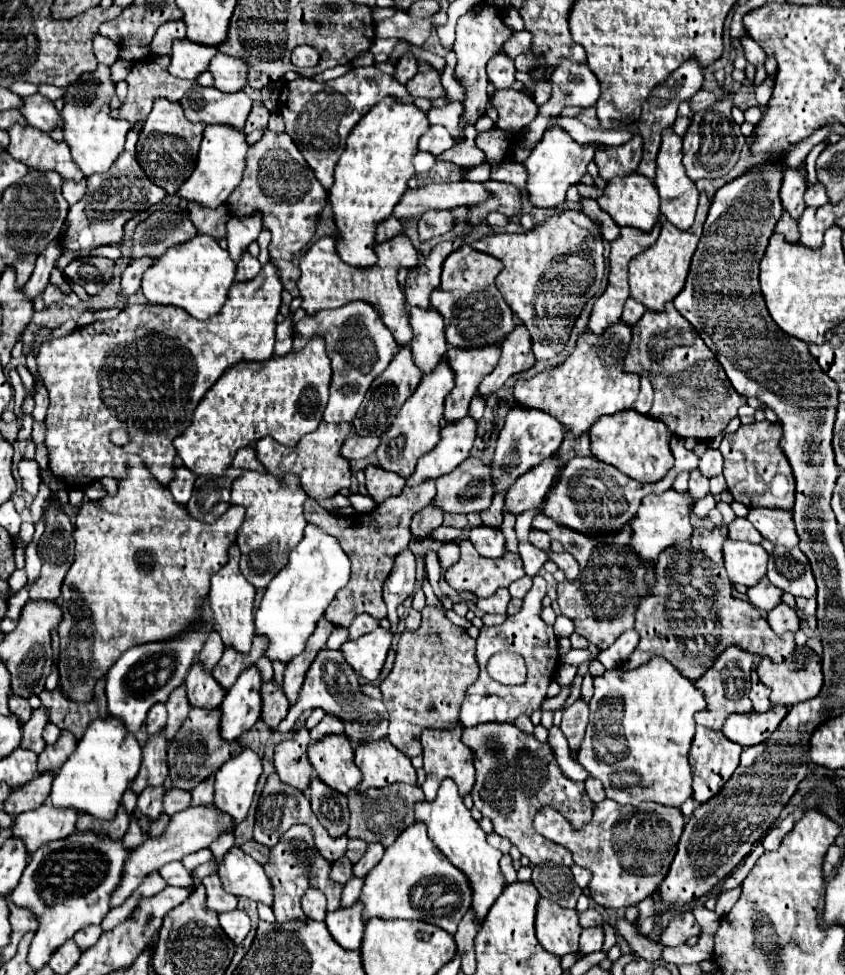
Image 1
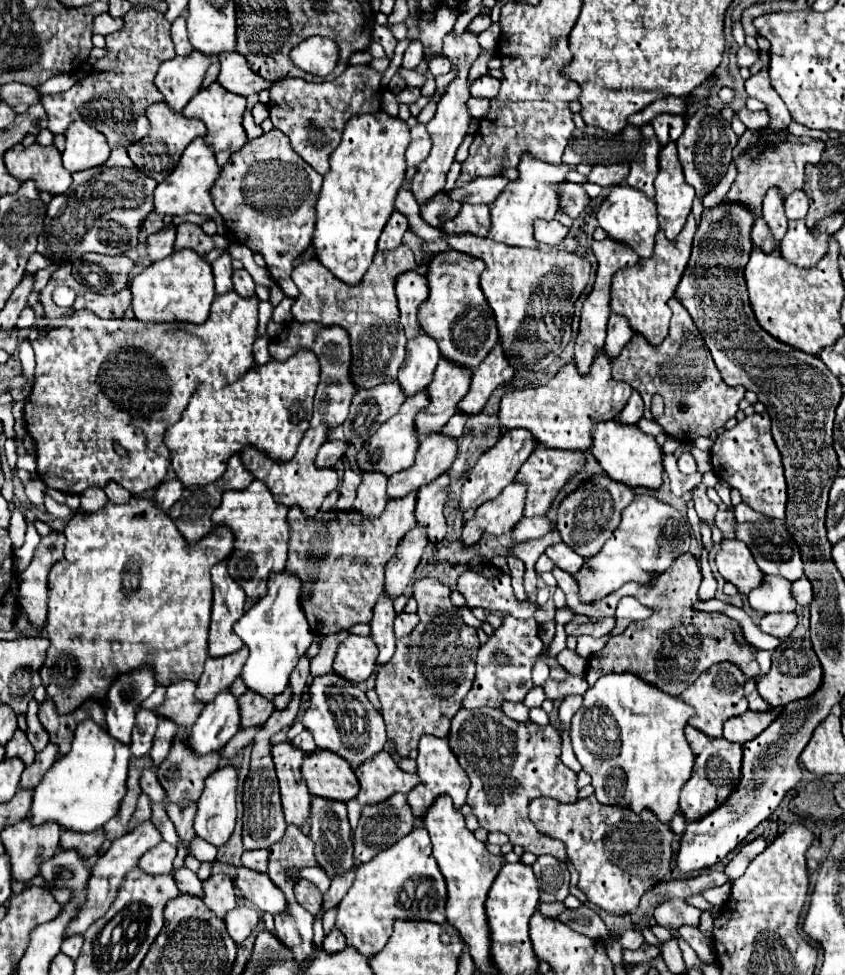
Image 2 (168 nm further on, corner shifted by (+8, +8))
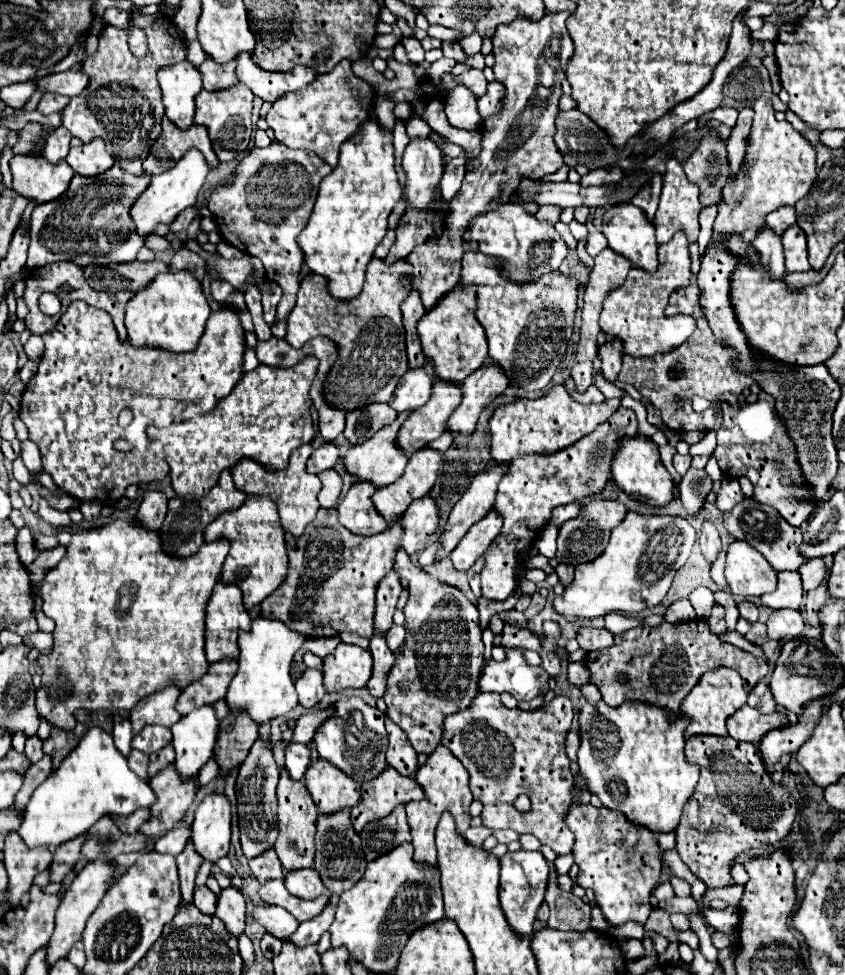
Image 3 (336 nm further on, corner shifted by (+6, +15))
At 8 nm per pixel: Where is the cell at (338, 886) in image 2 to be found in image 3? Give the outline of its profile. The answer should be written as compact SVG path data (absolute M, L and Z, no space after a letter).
M333 896L333 908L329 908L329 912L321 912L321 916L317 916L317 920L309 920L309 922L303 922L295 934L287 936L287 938L281 938L283 942L291 942L295 944L297 948L305 948L309 944L317 944L319 938L323 936L323 932L329 930L329 924L333 922L333 916L335 916L335 908L337 908L337 896Z

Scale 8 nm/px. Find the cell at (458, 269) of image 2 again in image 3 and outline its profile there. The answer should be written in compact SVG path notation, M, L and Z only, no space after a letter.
M459 286L437 304L437 308L429 310L417 324L419 340L425 358L433 364L435 378L443 382L461 384L469 374L473 374L477 368L485 364L487 356L487 344L485 344L485 332L481 324L477 324L477 318L473 316L475 308L475 288L473 286Z

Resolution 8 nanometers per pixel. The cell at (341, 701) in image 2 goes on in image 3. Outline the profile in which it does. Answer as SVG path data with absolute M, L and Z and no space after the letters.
M345 698L333 706L333 716L327 718L315 732L319 756L331 762L335 768L345 772L355 782L363 784L375 780L385 768L385 752L389 746L387 732L385 732L385 714L377 708L367 706L361 698Z

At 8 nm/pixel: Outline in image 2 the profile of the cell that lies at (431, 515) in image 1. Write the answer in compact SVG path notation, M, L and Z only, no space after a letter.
M415 525L399 543L397 553L385 567L385 589L391 591L391 595L399 597L405 587L413 579L413 571L427 547L427 531L423 525Z

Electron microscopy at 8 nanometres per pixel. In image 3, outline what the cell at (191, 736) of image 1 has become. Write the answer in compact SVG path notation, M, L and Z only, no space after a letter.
M173 764L165 768L165 772L153 776L149 780L151 790L155 792L157 800L153 808L149 808L151 818L141 824L139 832L143 832L147 838L159 838L165 832L169 832L185 812L193 806L197 796L197 778L193 778L189 784L179 784L177 772L173 772Z

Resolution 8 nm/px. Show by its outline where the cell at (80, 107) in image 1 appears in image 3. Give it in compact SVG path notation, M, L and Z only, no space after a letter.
M93 140L79 148L71 148L65 160L75 170L75 174L85 178L95 178L115 164L113 156L105 150L103 140Z

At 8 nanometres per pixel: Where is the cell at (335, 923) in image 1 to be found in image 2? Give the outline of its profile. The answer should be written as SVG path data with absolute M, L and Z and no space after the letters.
M331 929L331 933L327 933L325 939L323 939L323 949L327 953L335 953L335 951L341 951L345 947L347 947L347 941L343 939L339 929Z

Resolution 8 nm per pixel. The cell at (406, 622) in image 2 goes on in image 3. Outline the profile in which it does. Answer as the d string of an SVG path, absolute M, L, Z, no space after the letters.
M393 624L393 628L387 632L387 646L389 646L389 650L391 652L397 652L397 648L403 642L403 638L405 638L405 628Z

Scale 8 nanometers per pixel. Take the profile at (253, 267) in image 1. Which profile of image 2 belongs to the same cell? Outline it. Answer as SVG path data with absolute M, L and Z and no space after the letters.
M247 269L233 271L233 285L235 285L235 291L239 291L239 295L243 295L243 297L255 293L255 283L253 283L251 275L247 273Z

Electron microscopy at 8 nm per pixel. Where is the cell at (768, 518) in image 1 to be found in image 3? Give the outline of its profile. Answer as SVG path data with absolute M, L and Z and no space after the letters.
M725 476L721 480L721 490L717 492L717 500L715 500L715 506L721 510L721 512L729 512L735 504L739 504L743 500L743 494L741 494L741 488L739 488L739 482L737 478L729 478Z

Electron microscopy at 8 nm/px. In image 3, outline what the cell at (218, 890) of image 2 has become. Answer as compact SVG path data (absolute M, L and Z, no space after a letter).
M233 886L221 890L217 902L217 918L233 936L239 936L245 930L245 898Z

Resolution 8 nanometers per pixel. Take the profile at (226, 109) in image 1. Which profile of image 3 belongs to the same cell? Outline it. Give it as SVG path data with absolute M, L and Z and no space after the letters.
M237 84L231 90L223 92L201 92L197 96L197 112L193 122L207 128L213 142L213 150L221 162L231 162L247 152L251 140L251 110L253 110L253 92L245 84Z

